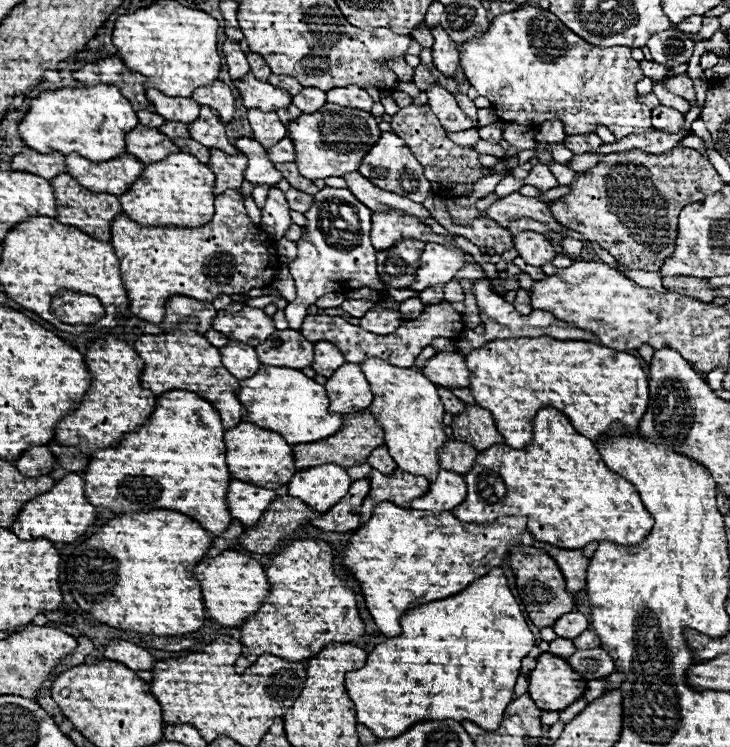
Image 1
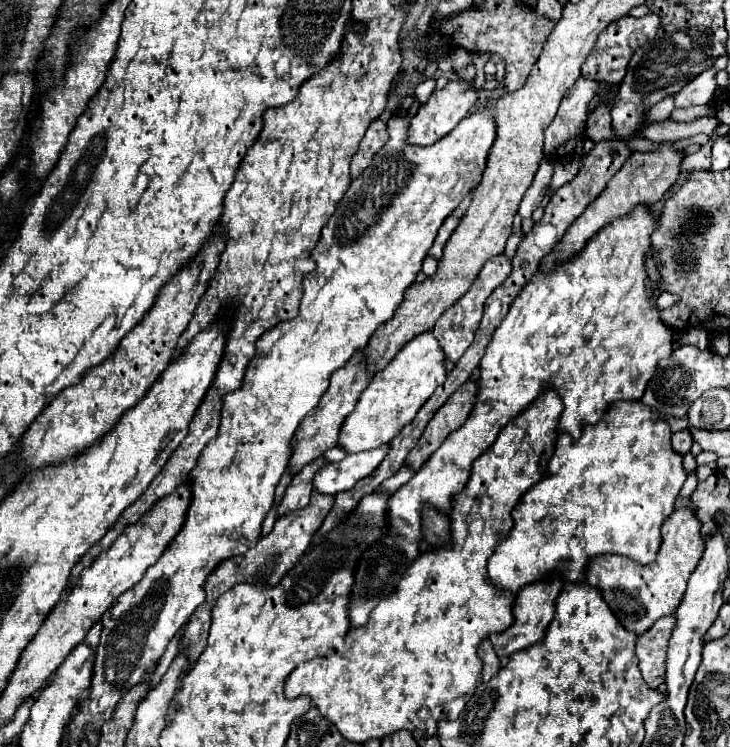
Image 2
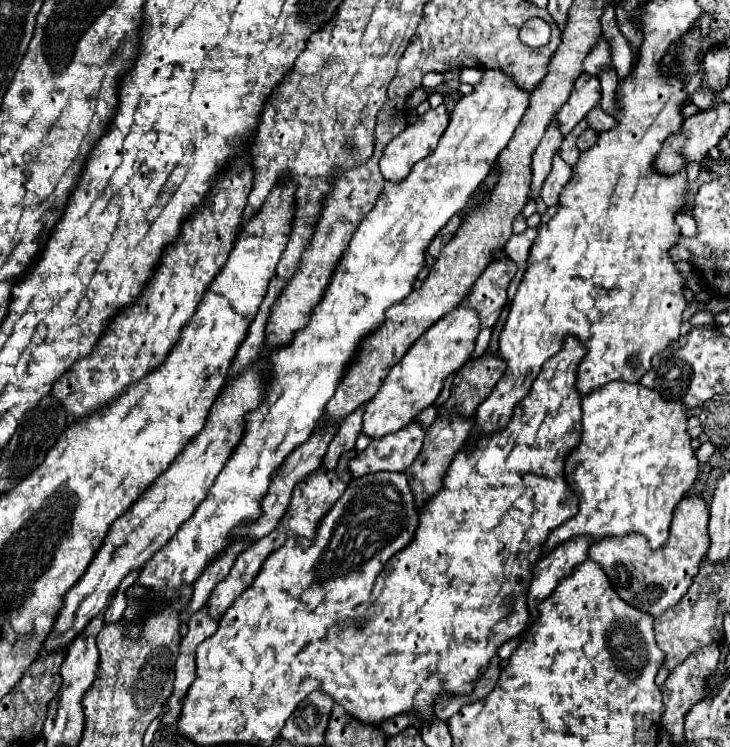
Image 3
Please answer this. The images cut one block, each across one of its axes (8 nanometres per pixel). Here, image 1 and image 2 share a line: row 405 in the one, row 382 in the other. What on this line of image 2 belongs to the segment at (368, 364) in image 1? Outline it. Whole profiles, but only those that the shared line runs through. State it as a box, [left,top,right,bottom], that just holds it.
[336,332,444,454]

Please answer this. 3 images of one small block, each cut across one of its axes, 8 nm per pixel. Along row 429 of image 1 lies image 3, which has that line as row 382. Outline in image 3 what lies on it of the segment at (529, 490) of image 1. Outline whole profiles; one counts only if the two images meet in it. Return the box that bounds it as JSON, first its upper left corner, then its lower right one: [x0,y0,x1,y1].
[292,338,586,726]

